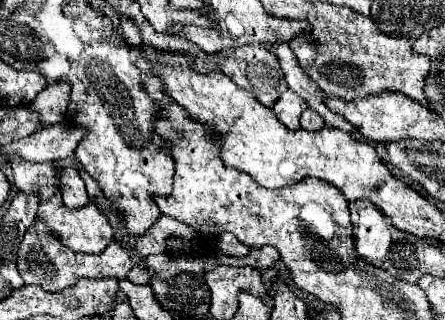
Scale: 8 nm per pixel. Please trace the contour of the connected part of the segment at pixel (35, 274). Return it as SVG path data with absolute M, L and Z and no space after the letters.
M35 220L33 226L29 226L29 230L21 242L17 268L19 268L19 274L25 284L37 284L37 286L45 288L47 292L61 292L61 290L77 284L77 280L103 280L103 278L111 278L111 276L123 278L131 270L131 258L129 258L129 252L123 248L123 244L119 244L117 240L113 240L101 254L73 252L73 250L65 248L63 244L59 244L57 238L51 234L51 230L43 222Z

